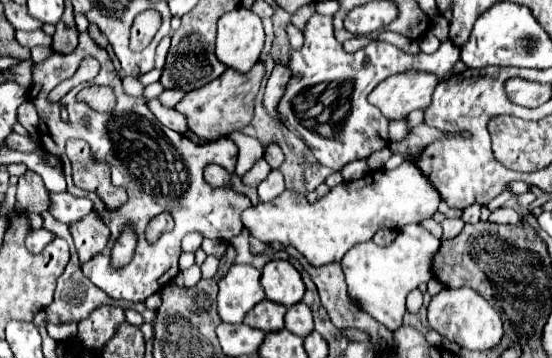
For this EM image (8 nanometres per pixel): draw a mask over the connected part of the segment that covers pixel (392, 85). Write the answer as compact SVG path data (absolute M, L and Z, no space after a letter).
M404 71L394 77L386 77L368 97L386 119L408 117L414 109L426 109L432 93L438 85L438 77L428 71Z

